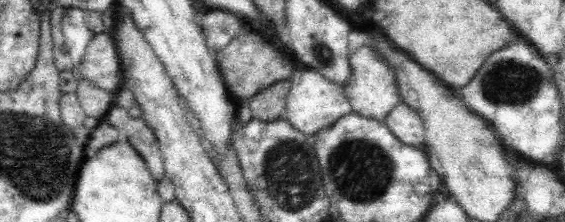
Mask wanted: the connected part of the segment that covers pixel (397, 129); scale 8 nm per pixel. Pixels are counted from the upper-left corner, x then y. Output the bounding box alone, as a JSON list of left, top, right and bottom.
[384,102,425,148]

